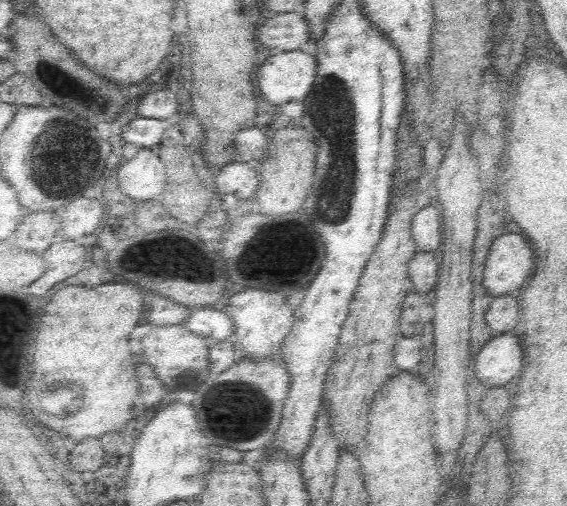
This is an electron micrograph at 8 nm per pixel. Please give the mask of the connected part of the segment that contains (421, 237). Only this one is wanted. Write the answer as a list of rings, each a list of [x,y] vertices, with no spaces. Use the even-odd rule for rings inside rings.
[[[428,204],[411,221],[411,236],[417,252],[431,252],[441,245],[441,213],[438,205]]]

